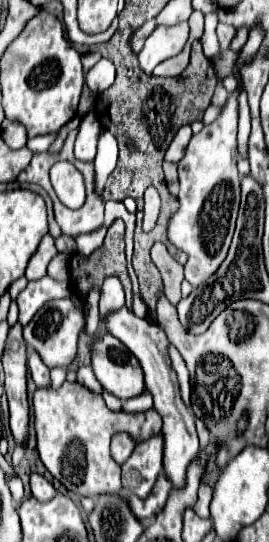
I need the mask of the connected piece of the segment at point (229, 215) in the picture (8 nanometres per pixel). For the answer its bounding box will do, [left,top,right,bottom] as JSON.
[168,92,240,288]

